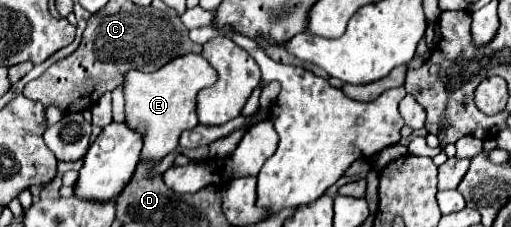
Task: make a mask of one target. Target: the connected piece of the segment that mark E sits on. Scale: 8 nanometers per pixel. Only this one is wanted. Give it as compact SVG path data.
M197 53L181 55L153 73L129 71L125 75L125 111L127 123L143 133L143 157L163 159L177 149L179 135L185 129L193 129L197 119L197 93L217 81L217 71L207 59Z

